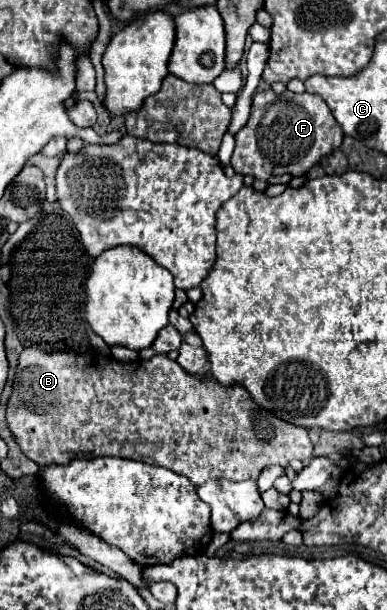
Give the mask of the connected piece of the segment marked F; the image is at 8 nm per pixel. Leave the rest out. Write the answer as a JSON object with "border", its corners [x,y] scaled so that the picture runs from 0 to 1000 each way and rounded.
{"border":[[[700,146],[664,149],[649,172],[649,192],[638,205],[607,221],[607,248],[597,270],[623,287],[654,287],[659,293],[685,293],[685,297],[736,284],[757,290],[778,290],[809,270],[819,270],[819,261],[829,261],[829,254],[850,254],[850,248],[866,248],[886,234],[886,221],[891,218],[881,205],[866,198],[860,185],[850,182],[845,169],[829,159],[804,152],[757,152],[747,146],[736,146],[726,156],[716,156]]]}

